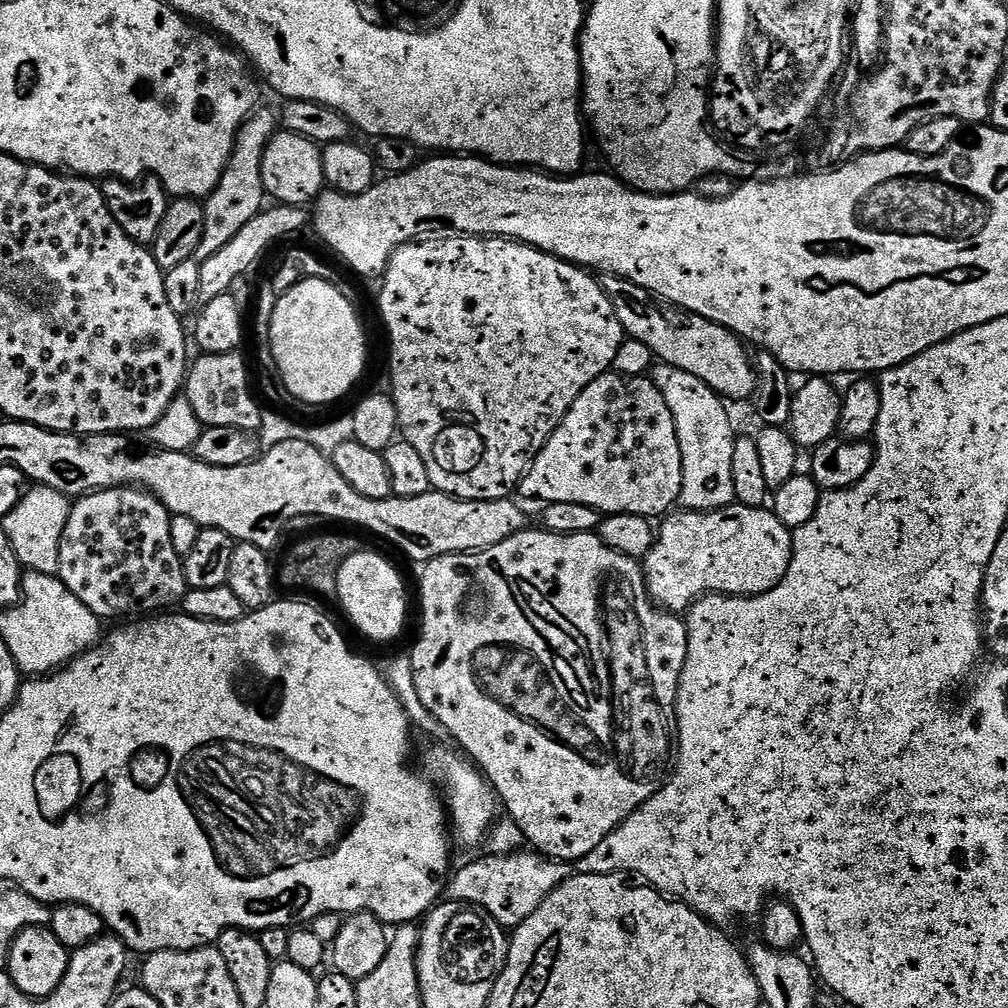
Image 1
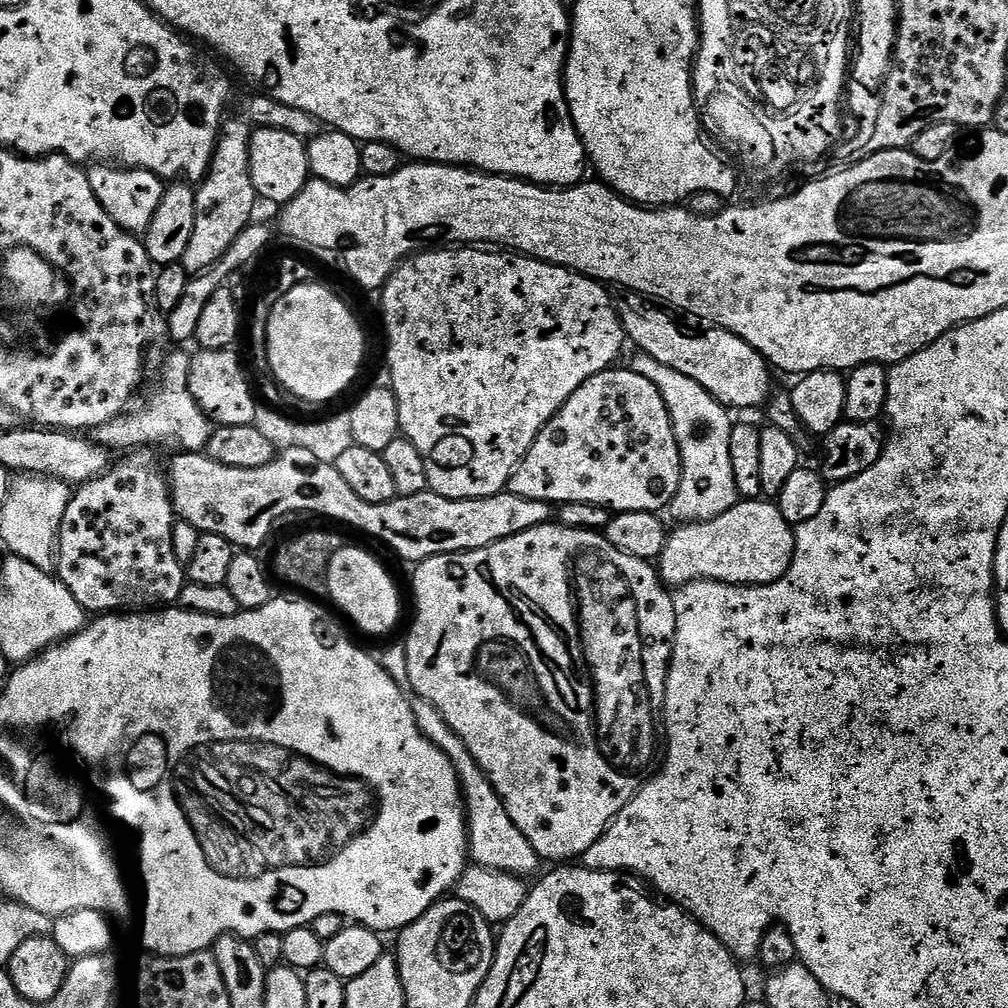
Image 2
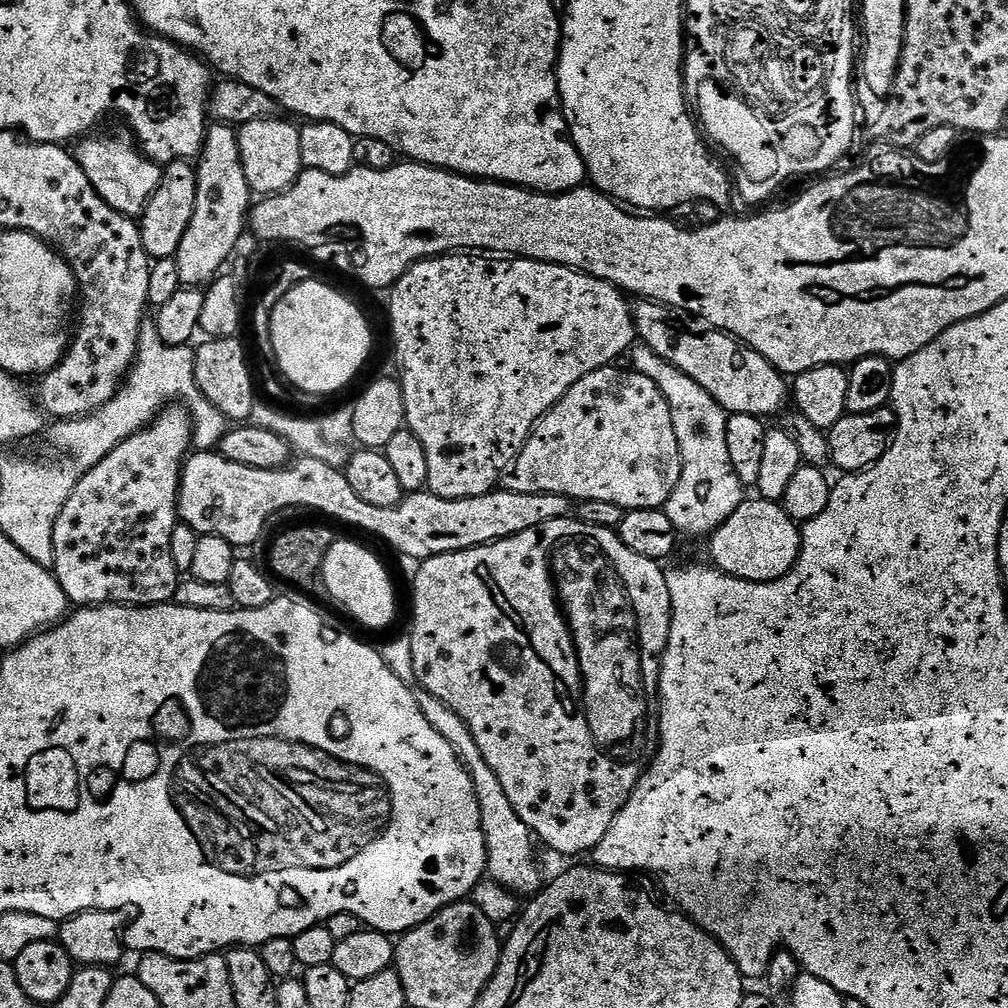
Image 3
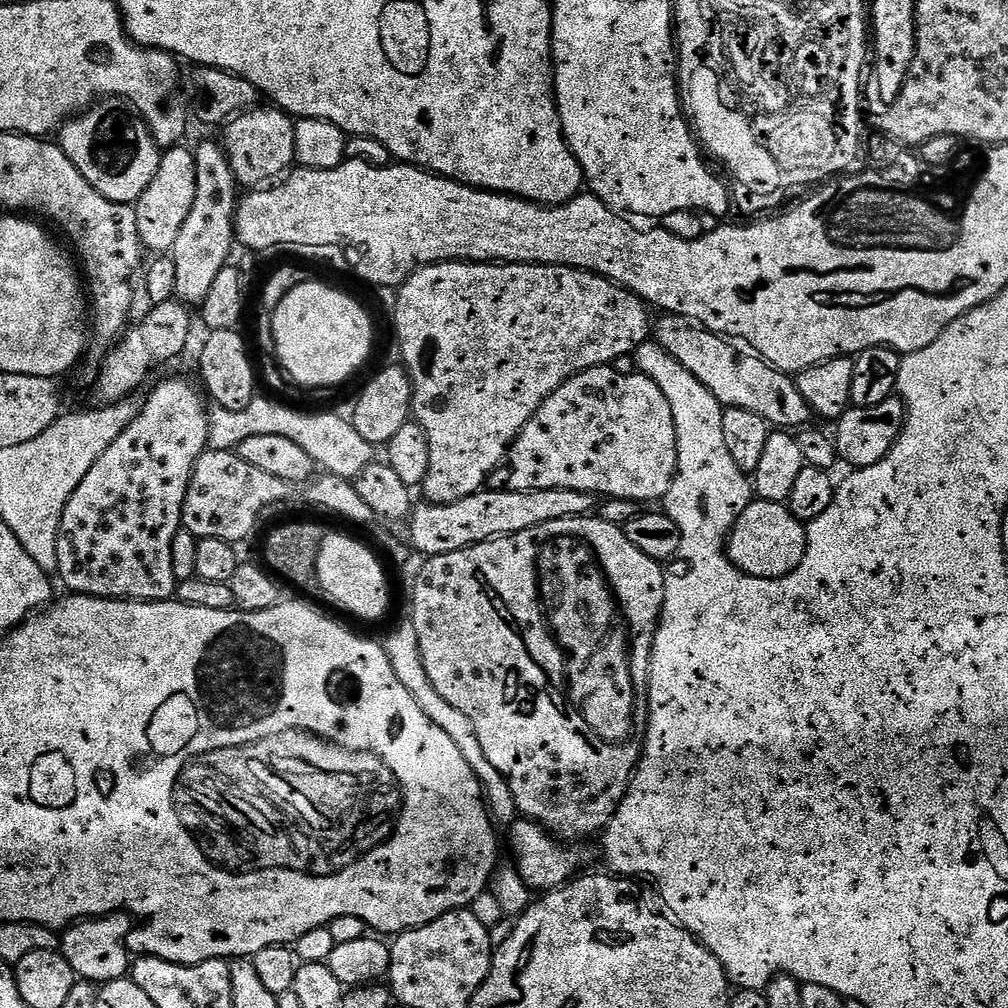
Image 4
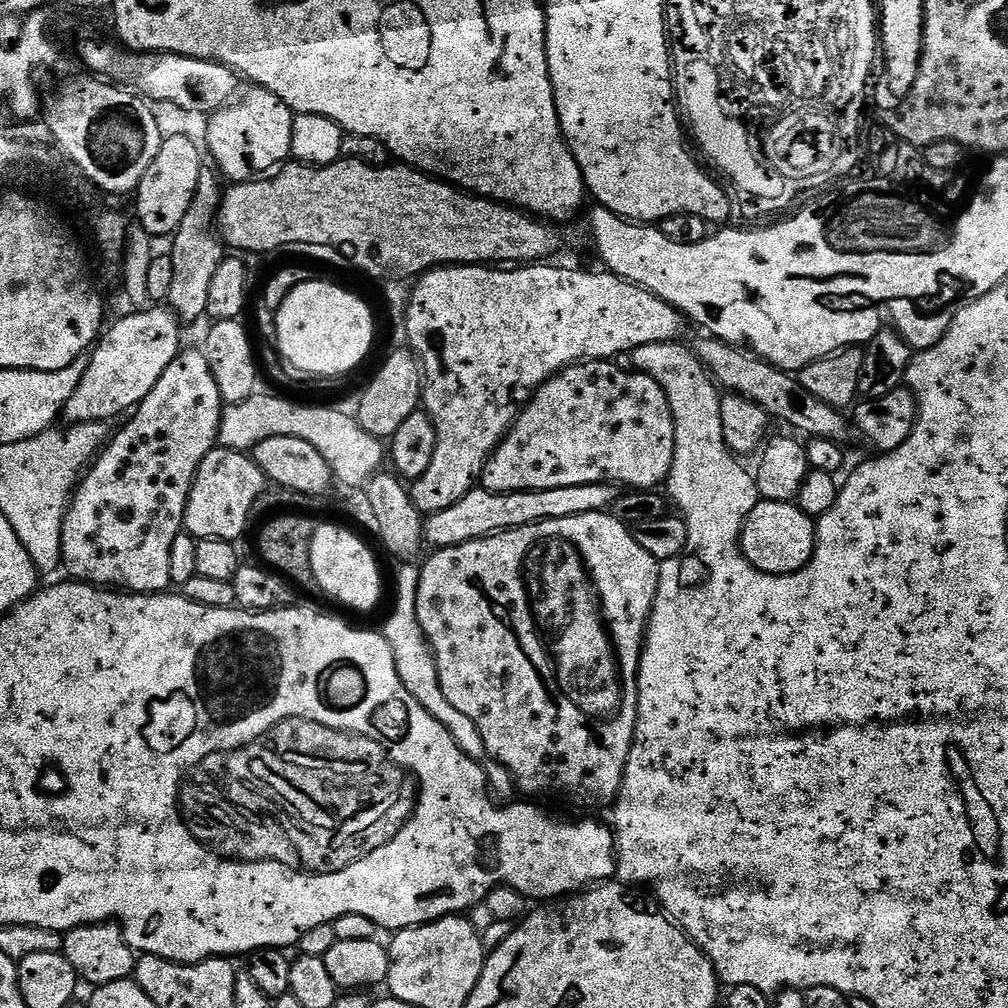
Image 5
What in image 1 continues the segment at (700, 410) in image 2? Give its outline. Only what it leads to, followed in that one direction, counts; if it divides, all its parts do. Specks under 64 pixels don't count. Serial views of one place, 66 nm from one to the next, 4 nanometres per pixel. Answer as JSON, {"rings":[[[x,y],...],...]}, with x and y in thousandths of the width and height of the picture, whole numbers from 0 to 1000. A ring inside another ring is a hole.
{"rings":[[[658,359],[648,360],[645,376],[653,383],[657,395],[661,395],[661,403],[665,403],[665,411],[671,420],[673,438],[677,446],[677,486],[674,499],[680,505],[688,508],[707,508],[709,504],[719,504],[730,496],[728,486],[728,466],[724,466],[724,454],[728,450],[730,433],[726,429],[726,417],[718,406],[719,398],[696,375],[688,375],[688,371],[681,371],[681,367],[673,367]]]}

